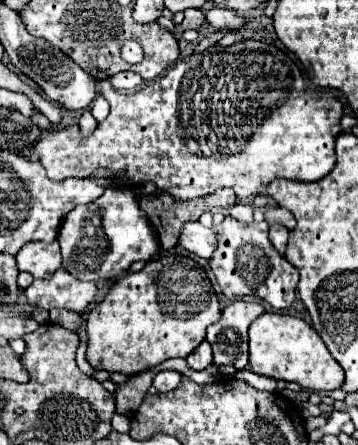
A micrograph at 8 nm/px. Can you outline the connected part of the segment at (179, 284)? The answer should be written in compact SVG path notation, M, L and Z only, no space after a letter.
M162 255L158 259L148 261L144 269L128 273L126 277L118 279L110 287L104 301L90 311L86 319L86 333L88 333L86 359L94 369L118 371L124 375L142 373L150 367L160 365L166 359L188 357L202 343L206 329L218 319L220 319L220 303L206 271L190 257Z

